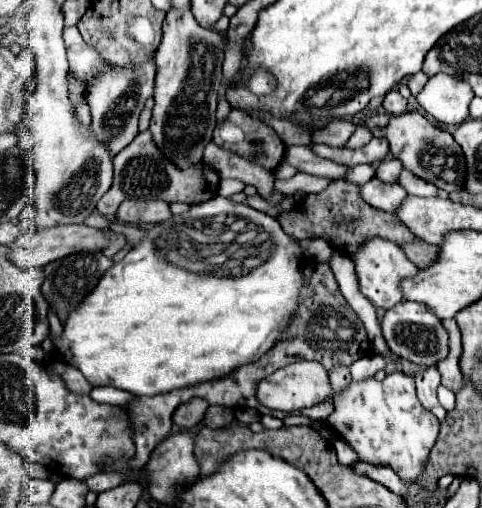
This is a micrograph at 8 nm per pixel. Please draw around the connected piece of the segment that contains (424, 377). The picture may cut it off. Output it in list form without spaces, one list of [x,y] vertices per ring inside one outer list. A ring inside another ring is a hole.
[[[426,367],[426,369],[418,371],[414,377],[416,377],[416,389],[418,389],[420,403],[442,421],[446,417],[446,409],[438,403],[438,397],[436,397],[436,389],[440,385],[438,369],[436,367]]]

